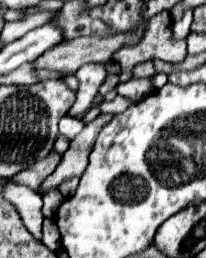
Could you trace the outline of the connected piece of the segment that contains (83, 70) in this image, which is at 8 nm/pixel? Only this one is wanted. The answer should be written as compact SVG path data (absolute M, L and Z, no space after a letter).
M85 64L77 70L75 76L79 80L79 90L77 90L75 104L69 110L69 116L81 116L91 108L91 104L99 92L99 86L103 84L103 80L107 76L107 70L103 64Z

